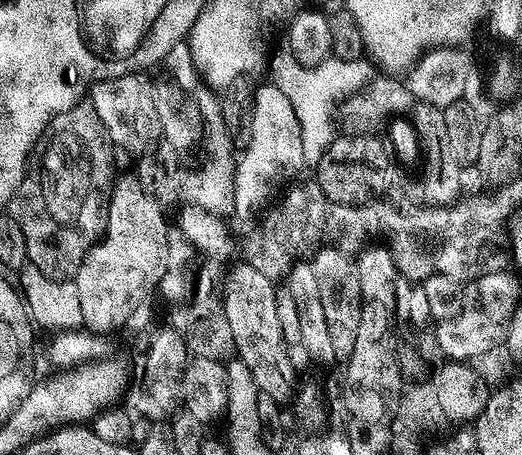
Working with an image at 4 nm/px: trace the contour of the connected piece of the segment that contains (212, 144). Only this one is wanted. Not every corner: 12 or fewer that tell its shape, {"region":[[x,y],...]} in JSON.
{"region":[[185,41],[163,65],[207,128],[205,163],[180,178],[180,198],[223,213],[237,159],[222,104]]}

